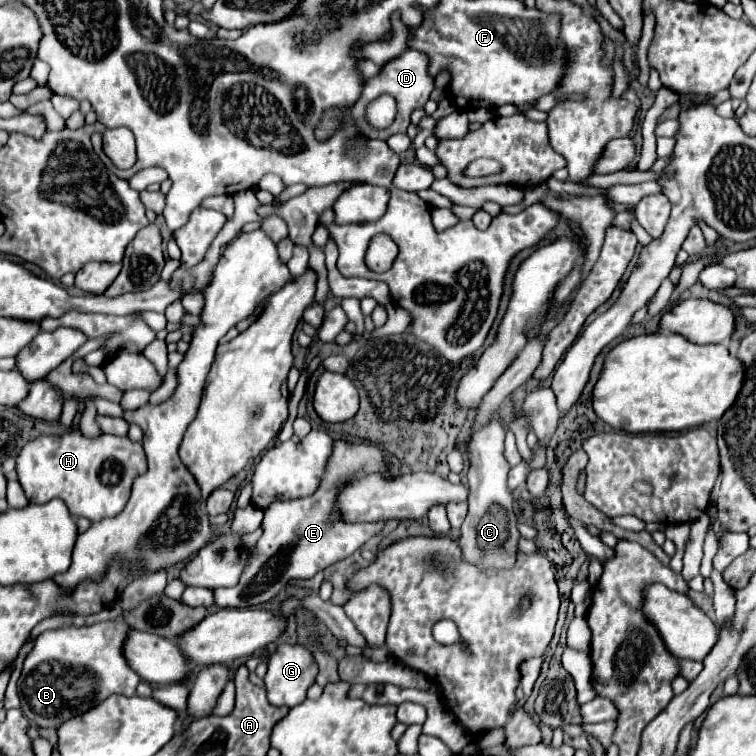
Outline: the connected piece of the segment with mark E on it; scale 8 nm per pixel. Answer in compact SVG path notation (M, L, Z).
M343 440L335 442L335 452L329 460L325 478L313 496L287 500L287 502L273 502L265 510L265 518L261 524L263 534L249 552L247 568L243 570L239 584L235 584L233 588L217 588L215 606L217 608L249 608L249 606L269 602L289 580L313 578L319 570L359 550L371 536L381 532L383 522L345 524L341 520L331 520L335 498L339 494L339 488L345 482L349 482L351 476L355 478L361 472L369 474L369 472L383 472L383 470L385 474L389 472L381 446L377 444L355 446Z

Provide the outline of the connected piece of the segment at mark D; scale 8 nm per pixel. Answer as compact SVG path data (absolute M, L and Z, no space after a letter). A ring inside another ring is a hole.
M407 50L407 52L401 54L399 58L391 60L389 64L385 64L379 76L367 80L365 90L363 90L359 102L357 102L357 104L351 108L351 112L349 112L349 114L357 120L357 126L361 128L361 132L363 132L367 138L387 140L389 136L407 130L407 126L409 126L409 122L411 122L411 120L409 120L411 112L413 112L415 108L419 108L419 106L425 106L425 102L429 100L429 94L431 94L433 88L435 88L435 78L427 72L427 68L429 68L429 56L427 56L427 54L417 52L417 50ZM381 94L389 94L389 96L393 96L395 102L397 102L397 116L395 116L391 128L387 128L387 130L375 130L375 128L371 128L371 124L367 124L367 120L365 120L365 108L367 108L367 104L373 102L373 100L375 100L377 96L381 96Z

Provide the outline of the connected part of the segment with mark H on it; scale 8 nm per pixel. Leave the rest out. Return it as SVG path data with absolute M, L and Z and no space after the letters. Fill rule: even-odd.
M69 432L63 436L41 436L29 442L17 458L17 474L21 476L21 486L33 504L47 504L53 498L61 498L69 506L71 514L85 516L89 520L103 520L105 516L117 516L129 500L135 476L143 474L145 470L147 470L147 460L141 442L131 442L127 436L119 438L109 434L103 434L93 440L85 438L81 432ZM111 474L119 476L117 484L109 482Z

